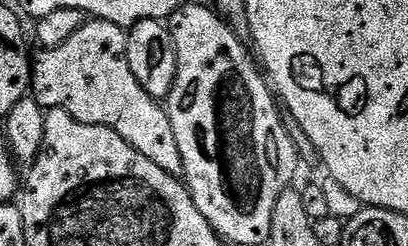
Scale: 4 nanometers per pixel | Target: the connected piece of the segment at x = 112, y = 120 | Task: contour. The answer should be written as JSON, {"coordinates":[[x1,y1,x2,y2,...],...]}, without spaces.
{"coordinates":[[99,20,85,21,84,26,78,28,78,32,70,36,70,40,66,40,66,44,53,50,41,49,40,55,35,55,32,63,31,97,45,111,65,110,82,124,105,126,118,132,118,136,122,136,126,144,154,160,154,164,158,164,162,172,183,175,182,152,178,150,178,139,174,136,174,127,170,124,167,109,157,99,152,98,150,92,142,88,142,84,138,84,138,76,134,76,134,71,130,69,130,60,126,60,127,47,128,30,125,27]]}

